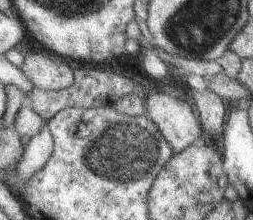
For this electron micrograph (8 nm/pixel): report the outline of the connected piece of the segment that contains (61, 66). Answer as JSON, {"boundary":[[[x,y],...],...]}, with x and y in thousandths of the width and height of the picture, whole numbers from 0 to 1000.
{"boundary":[[[198,236],[103,241],[79,318],[99,327],[134,395],[178,414],[233,414],[292,382],[292,295]]]}

